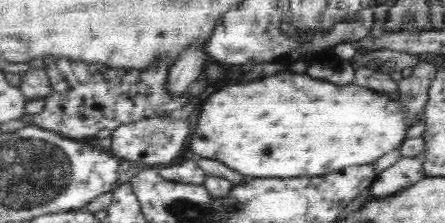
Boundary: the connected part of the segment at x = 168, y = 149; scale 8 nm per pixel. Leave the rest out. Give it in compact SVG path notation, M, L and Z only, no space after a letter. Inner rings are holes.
M165 114L114 129L111 135L112 146L108 152L120 161L132 161L133 165L141 167L171 166L184 158L183 149L187 145L187 137L189 137L188 120L173 120Z

